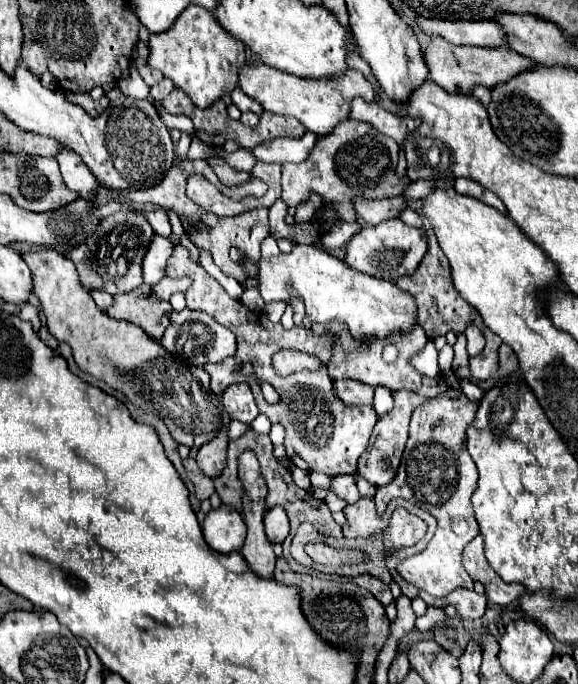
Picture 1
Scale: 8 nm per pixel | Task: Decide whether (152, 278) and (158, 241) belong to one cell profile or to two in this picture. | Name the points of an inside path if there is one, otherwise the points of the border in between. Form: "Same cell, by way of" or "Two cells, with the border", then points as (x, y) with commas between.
Same cell, by way of (152, 260)

